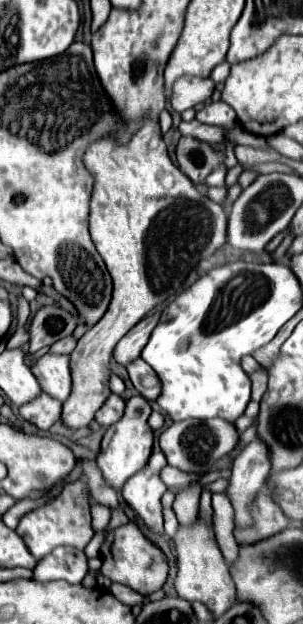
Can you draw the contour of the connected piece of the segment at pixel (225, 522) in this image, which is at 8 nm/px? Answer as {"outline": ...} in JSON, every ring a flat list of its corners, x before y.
{"outline":[[225,491,213,493,213,523,223,557,227,563,233,563,233,559,237,557,237,541,233,537,233,505]]}

